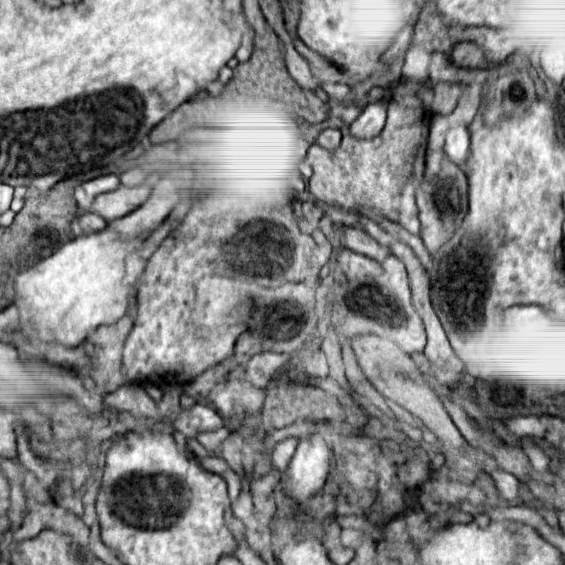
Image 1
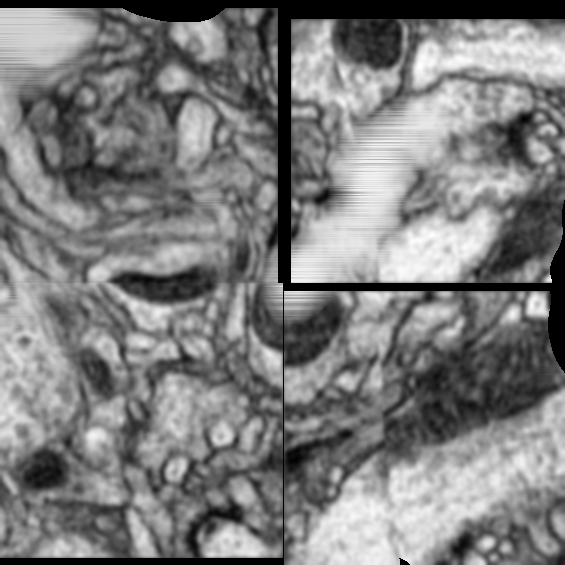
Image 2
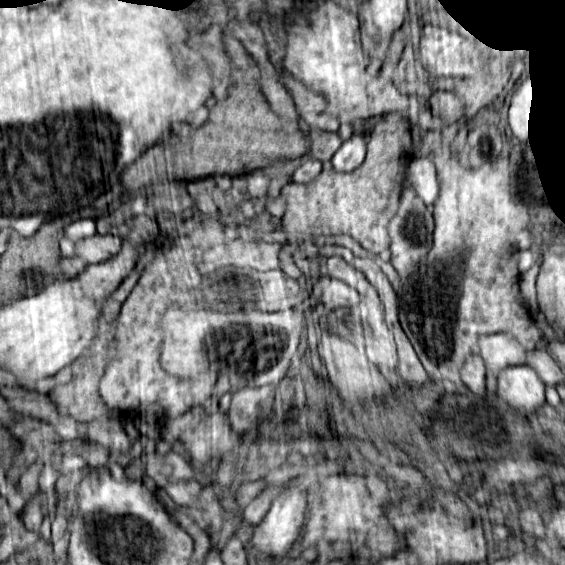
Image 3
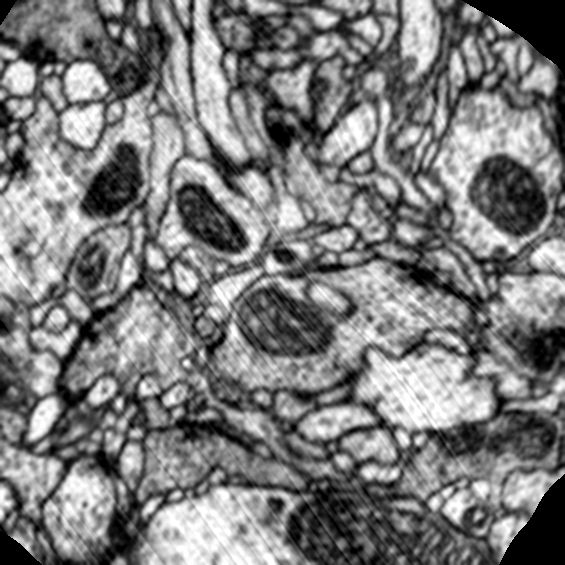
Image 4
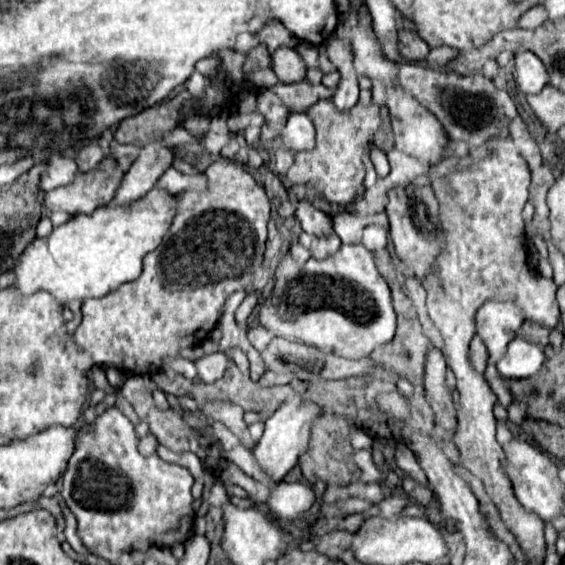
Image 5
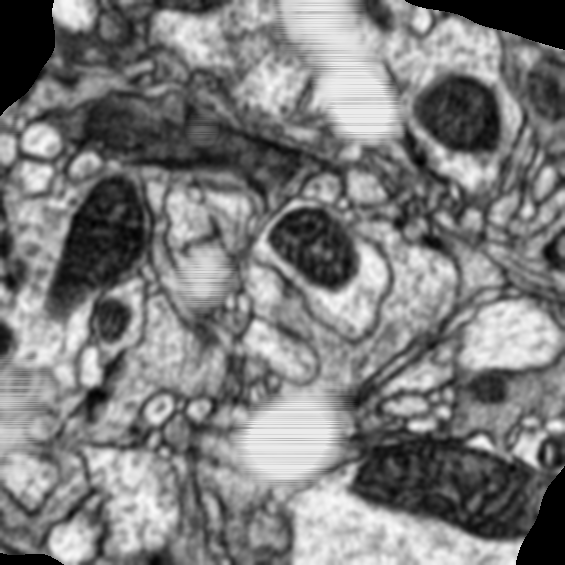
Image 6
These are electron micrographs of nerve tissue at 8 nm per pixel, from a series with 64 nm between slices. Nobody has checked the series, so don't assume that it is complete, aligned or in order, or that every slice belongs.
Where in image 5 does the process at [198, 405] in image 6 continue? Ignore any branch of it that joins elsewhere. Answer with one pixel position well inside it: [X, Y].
[299, 134]

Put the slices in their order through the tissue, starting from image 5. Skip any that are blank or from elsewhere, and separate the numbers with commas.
5, 2, 4, 1, 3, 6

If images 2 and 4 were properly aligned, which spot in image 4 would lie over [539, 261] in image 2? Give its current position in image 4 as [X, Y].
[479, 464]

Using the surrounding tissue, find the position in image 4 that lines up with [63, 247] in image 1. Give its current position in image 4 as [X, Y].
[438, 429]

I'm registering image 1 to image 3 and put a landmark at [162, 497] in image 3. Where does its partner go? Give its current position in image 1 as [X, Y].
[193, 446]

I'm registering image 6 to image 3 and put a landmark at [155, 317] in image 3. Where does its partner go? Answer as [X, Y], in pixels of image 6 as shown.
[376, 329]

